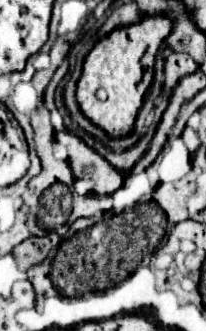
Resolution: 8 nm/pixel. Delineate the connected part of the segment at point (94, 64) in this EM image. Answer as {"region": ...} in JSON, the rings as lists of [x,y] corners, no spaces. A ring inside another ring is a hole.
{"region":[[[142,17],[136,25],[104,37],[104,41],[98,41],[88,53],[76,97],[82,113],[110,137],[126,137],[132,133],[138,109],[154,79],[154,57],[170,29],[172,21],[168,21],[168,17]]]}

